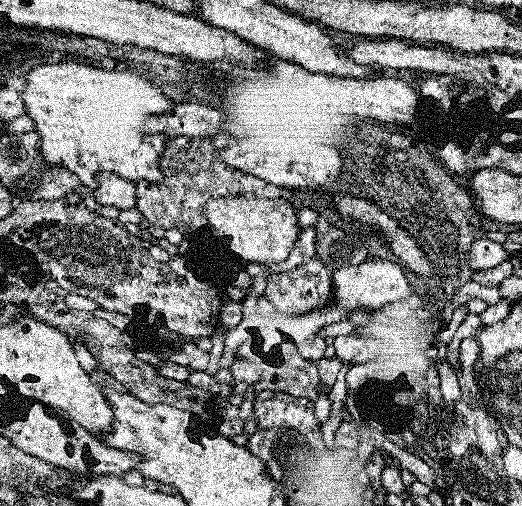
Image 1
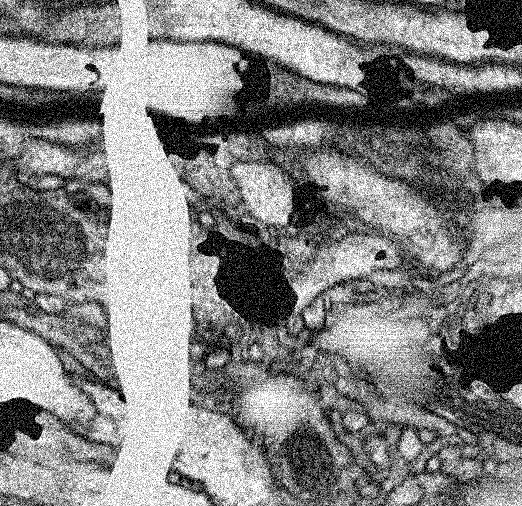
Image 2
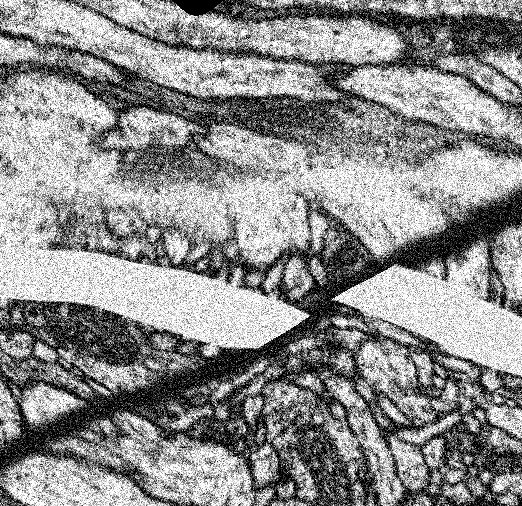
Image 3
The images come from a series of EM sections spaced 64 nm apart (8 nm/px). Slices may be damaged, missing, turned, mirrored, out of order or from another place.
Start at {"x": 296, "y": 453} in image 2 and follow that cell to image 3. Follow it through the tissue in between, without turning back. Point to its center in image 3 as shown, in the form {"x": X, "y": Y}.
{"x": 324, "y": 457}

